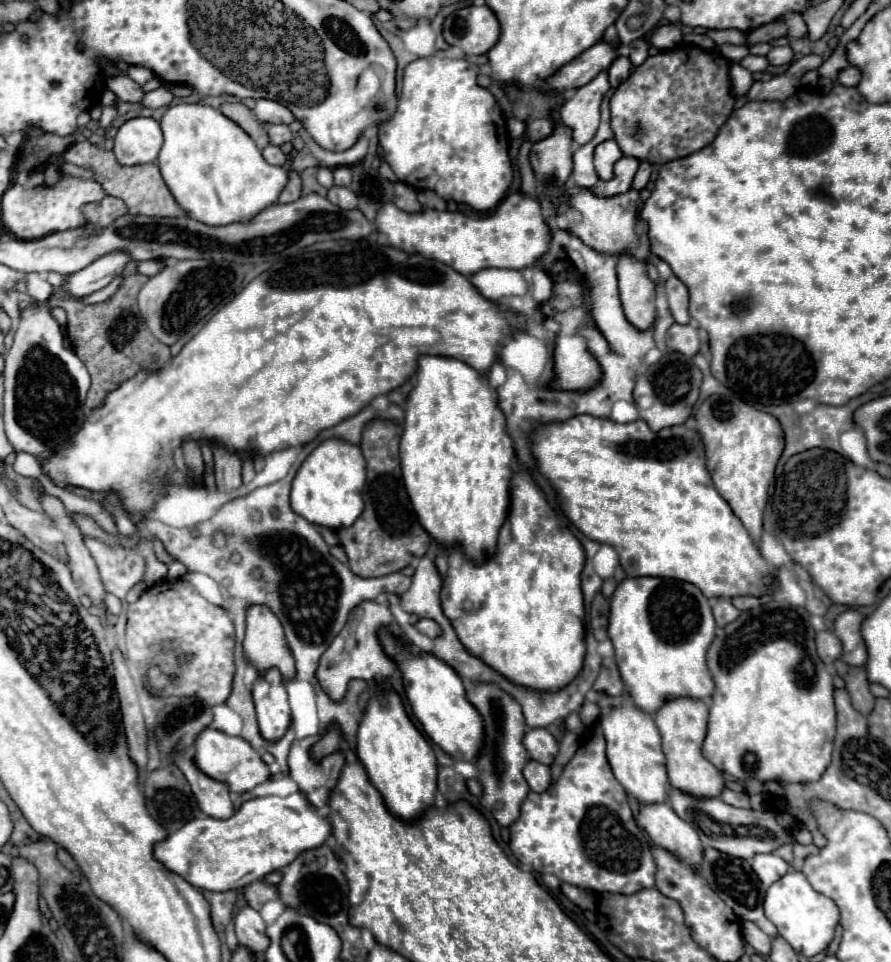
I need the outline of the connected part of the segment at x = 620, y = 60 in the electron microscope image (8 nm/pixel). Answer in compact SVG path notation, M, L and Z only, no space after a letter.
M617 57L609 67L609 83L611 87L619 87L631 75L631 61L627 57Z

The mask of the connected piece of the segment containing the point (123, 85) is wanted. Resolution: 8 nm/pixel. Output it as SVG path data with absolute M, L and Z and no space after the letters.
M117 75L117 77L109 77L105 81L107 89L113 91L117 95L117 99L121 101L141 101L143 97L143 89L141 85L137 85L133 79L129 79L127 75Z

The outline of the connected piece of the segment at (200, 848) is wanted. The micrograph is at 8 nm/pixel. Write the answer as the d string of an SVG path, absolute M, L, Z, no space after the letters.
M303 791L287 797L267 795L245 801L229 819L201 817L189 821L155 845L155 859L193 887L233 891L287 867L303 851L321 847L331 835L331 821L319 815Z

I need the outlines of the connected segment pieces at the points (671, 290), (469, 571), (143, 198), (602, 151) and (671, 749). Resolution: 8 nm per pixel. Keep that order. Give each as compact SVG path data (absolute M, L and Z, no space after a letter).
M671 275L665 283L667 299L669 299L669 309L675 317L677 323L689 323L689 291L683 281L679 281L675 275Z
M521 467L515 473L513 483L511 483L511 513L509 513L507 521L503 523L503 527L499 531L499 541L497 541L495 555L491 555L487 561L475 565L473 559L469 559L459 545L453 545L453 549L449 551L449 569L447 569L447 575L445 575L445 581L443 581L443 593L445 593L443 607L445 607L445 615L449 617L449 621L453 621L453 627L457 629L457 635L461 637L461 641L465 641L465 649L469 649L469 653L477 653L477 657L481 657L489 667L493 667L495 671L499 671L507 679L511 679L511 681L515 681L519 685L529 685L531 689L561 689L569 681L575 679L575 675L581 669L581 661L585 657L585 631L583 631L585 607L583 607L583 593L581 593L581 571L583 571L583 565L585 565L585 553L583 553L581 543L569 531L569 527L557 517L557 513L549 505L545 493L533 481L531 473L525 467Z
M77 141L75 145L71 145L65 153L63 159L67 163L79 165L79 167L91 167L95 171L95 181L99 181L103 185L103 189L111 195L121 199L131 215L147 215L147 217L183 217L185 211L177 205L175 197L171 195L171 191L167 189L159 167L155 163L147 163L147 165L133 165L133 167L123 167L117 163L113 151L103 151L101 147L95 147L89 141Z
M613 139L597 145L597 149L595 149L595 171L597 171L601 181L613 179L613 167L621 157L623 157L623 153Z
M695 697L667 699L663 707L655 713L655 723L663 739L663 753L667 757L669 783L671 787L681 789L685 793L693 793L697 797L717 797L725 787L721 771L701 755L701 743L707 733L707 715L707 703Z

